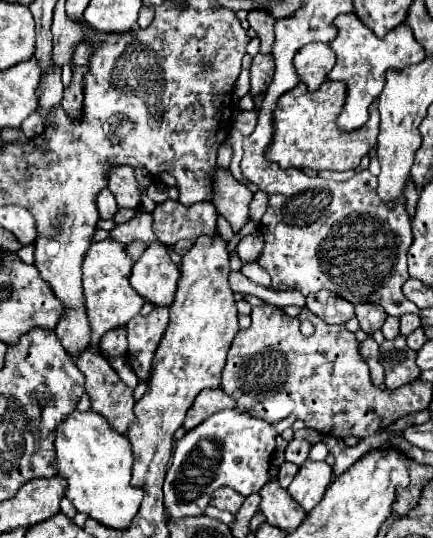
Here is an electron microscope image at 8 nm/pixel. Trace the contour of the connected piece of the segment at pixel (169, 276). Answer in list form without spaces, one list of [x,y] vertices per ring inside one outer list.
[[[152,241],[142,257],[134,263],[130,285],[138,295],[154,305],[170,305],[180,279],[180,269],[170,259],[170,247]]]

